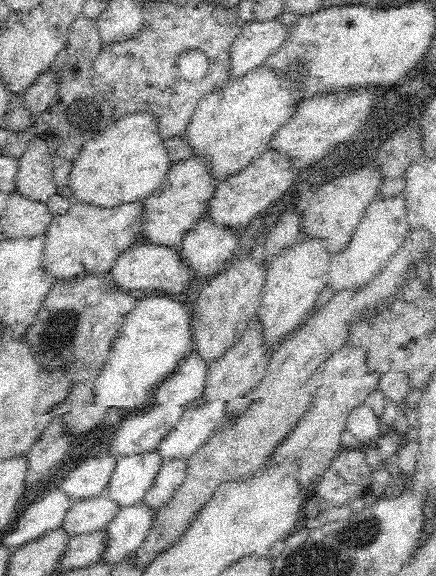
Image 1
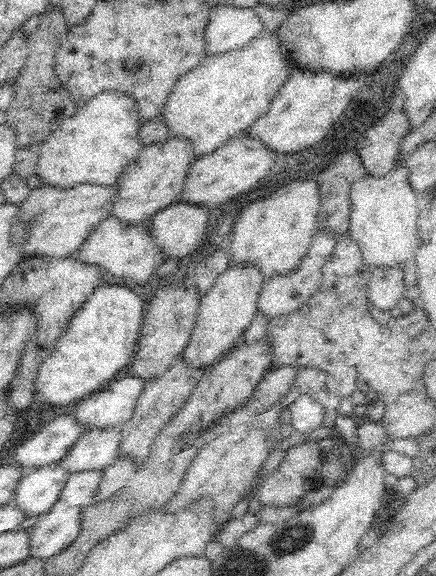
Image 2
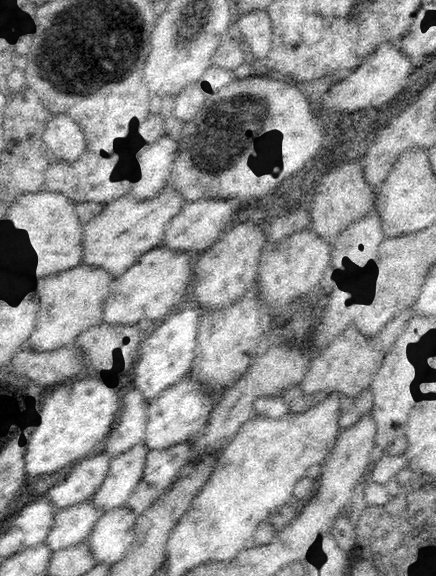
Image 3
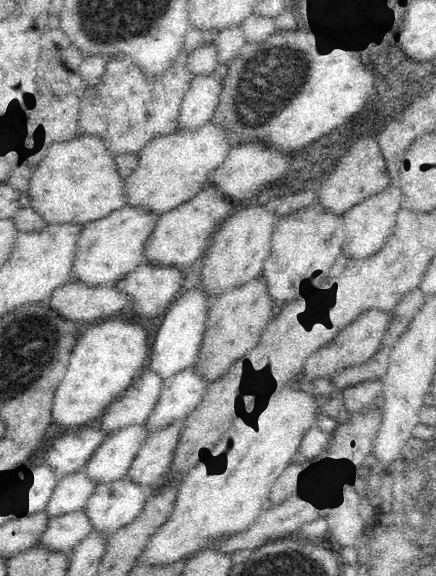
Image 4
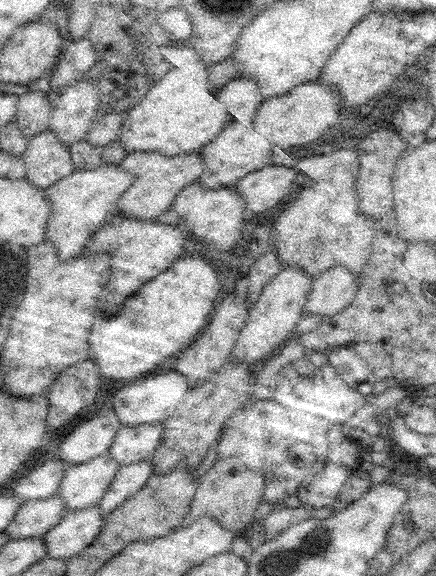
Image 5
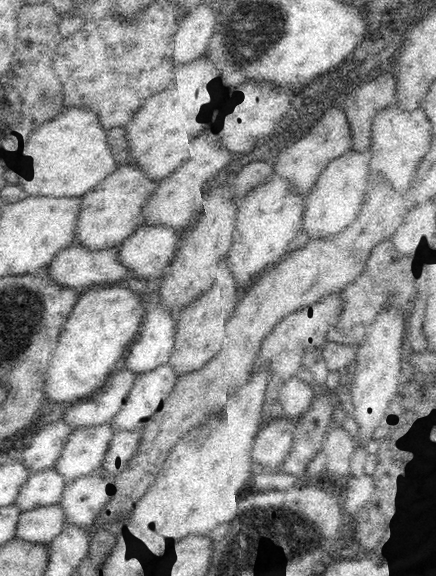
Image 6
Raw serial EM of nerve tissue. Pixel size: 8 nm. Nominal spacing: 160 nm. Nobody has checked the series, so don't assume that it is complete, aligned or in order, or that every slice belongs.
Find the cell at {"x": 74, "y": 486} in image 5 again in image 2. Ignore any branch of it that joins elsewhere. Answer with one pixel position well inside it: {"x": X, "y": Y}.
{"x": 41, "y": 489}

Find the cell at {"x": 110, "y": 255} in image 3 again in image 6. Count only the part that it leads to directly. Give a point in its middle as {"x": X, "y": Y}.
{"x": 167, "y": 129}

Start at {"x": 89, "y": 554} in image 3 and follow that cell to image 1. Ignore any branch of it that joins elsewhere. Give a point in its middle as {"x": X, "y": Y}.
{"x": 83, "y": 549}

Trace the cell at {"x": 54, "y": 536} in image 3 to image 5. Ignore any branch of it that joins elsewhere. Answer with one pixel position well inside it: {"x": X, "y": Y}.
{"x": 35, "y": 518}

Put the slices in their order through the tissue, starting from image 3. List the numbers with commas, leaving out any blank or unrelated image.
3, 4, 6, 1, 2, 5

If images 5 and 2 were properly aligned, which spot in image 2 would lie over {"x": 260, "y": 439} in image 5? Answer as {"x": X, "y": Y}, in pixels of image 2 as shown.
{"x": 220, "y": 450}

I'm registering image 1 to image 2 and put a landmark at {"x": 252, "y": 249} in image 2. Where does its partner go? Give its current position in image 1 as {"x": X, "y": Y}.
{"x": 303, "y": 250}

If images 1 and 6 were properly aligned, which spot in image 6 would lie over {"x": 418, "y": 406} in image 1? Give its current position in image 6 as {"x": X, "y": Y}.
{"x": 351, "y": 383}

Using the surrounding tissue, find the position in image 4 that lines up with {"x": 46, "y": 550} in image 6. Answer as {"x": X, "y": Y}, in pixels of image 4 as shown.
{"x": 53, "y": 569}

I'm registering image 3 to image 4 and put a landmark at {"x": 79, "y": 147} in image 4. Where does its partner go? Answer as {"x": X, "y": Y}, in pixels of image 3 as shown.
{"x": 53, "y": 195}

